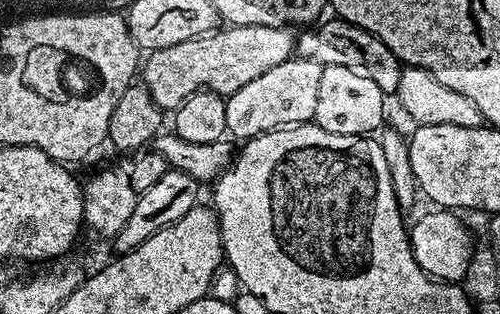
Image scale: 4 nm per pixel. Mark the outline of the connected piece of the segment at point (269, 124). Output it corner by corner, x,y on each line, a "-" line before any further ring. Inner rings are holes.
296,56
274,66
274,70
266,70
266,74
254,78
254,82
246,82
242,90
225,99
227,135
237,141
247,142
275,128
315,121
318,85
322,83
323,69
324,65
318,62

